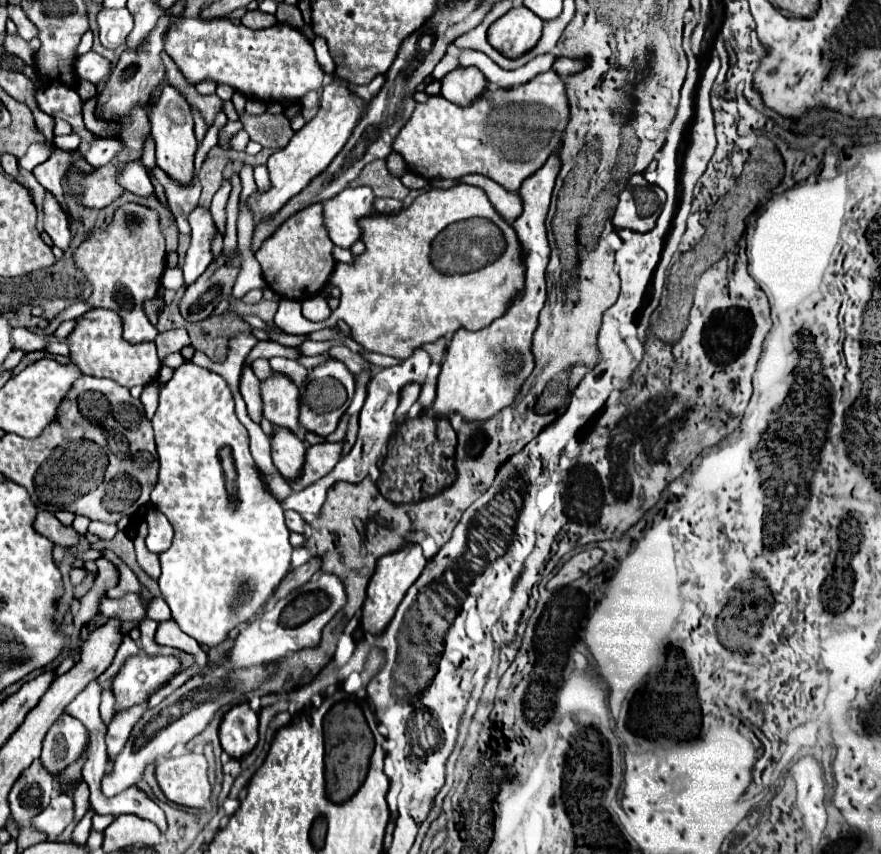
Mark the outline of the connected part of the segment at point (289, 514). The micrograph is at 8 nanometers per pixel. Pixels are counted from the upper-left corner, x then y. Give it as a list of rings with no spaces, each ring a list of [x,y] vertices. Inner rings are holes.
[[[285,511],[285,523],[291,531],[297,531],[297,533],[303,533],[303,517],[297,513],[297,511]]]

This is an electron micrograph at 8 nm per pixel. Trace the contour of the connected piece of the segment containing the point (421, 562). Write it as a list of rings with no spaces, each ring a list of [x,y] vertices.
[[[407,543],[399,551],[389,553],[389,555],[385,555],[377,561],[375,575],[371,577],[369,587],[367,587],[367,597],[369,599],[363,605],[363,613],[361,613],[361,625],[363,625],[365,631],[369,631],[373,635],[383,631],[383,627],[393,619],[395,609],[401,603],[401,599],[405,597],[407,589],[417,581],[417,577],[421,575],[425,565],[427,565],[427,559],[423,555],[423,549],[421,549],[421,545],[415,545],[415,543]]]

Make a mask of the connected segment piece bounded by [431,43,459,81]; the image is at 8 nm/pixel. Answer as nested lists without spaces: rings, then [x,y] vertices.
[[[452,43],[448,46],[445,57],[443,57],[443,59],[437,63],[437,67],[435,67],[435,69],[433,69],[433,73],[431,73],[431,77],[433,77],[433,79],[437,79],[437,81],[439,81],[443,75],[447,75],[449,71],[453,71],[455,67],[459,67],[459,61],[457,61],[455,57],[449,57],[449,55],[457,55],[457,53],[455,53],[455,47],[453,47],[453,51],[449,51],[449,49],[451,49],[451,45],[455,44]]]

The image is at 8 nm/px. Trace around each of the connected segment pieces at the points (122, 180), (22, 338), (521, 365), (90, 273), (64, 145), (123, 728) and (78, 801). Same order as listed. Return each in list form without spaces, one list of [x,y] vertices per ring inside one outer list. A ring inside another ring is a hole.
[[[129,161],[125,169],[119,173],[119,185],[125,187],[127,191],[133,191],[137,195],[149,195],[153,191],[153,185],[145,173],[145,169],[137,161]]]
[[[21,327],[13,329],[11,337],[13,337],[13,349],[23,349],[25,353],[45,351],[45,343],[55,341],[53,337],[39,337],[39,335],[33,335],[33,333],[29,333],[27,329],[21,329]]]
[[[561,147],[555,149],[547,163],[537,169],[537,173],[533,173],[529,179],[525,179],[519,187],[523,213],[511,223],[511,227],[517,231],[517,239],[521,245],[521,259],[525,267],[523,291],[515,297],[515,301],[511,301],[509,309],[491,325],[479,331],[459,329],[453,335],[439,373],[437,399],[431,407],[433,415],[449,415],[451,411],[457,411],[469,421],[483,421],[485,417],[491,417],[499,409],[507,407],[517,395],[525,377],[529,377],[529,373],[533,371],[531,337],[533,329],[537,329],[537,317],[545,303],[545,269],[551,255],[545,219],[549,213],[555,179],[561,169],[559,151]]]
[[[123,203],[115,209],[111,223],[105,229],[91,229],[89,237],[73,253],[77,269],[93,287],[93,293],[85,303],[89,307],[105,307],[119,313],[123,337],[127,341],[153,341],[159,331],[151,325],[143,305],[157,295],[165,257],[165,237],[157,211],[139,203]]]
[[[75,133],[63,135],[63,137],[55,137],[55,139],[53,139],[53,145],[55,145],[57,149],[77,149],[79,137],[77,137]]]
[[[145,699],[141,705],[135,705],[133,709],[125,709],[121,711],[119,715],[113,717],[113,721],[109,723],[109,729],[107,729],[107,735],[105,735],[105,743],[107,743],[107,755],[109,757],[115,757],[125,741],[129,739],[129,733],[133,729],[133,725],[143,717],[143,713],[149,709],[149,699]]]
[[[81,781],[75,789],[73,789],[73,803],[75,803],[75,821],[81,821],[89,807],[91,807],[91,801],[89,801],[89,785],[85,781]]]

